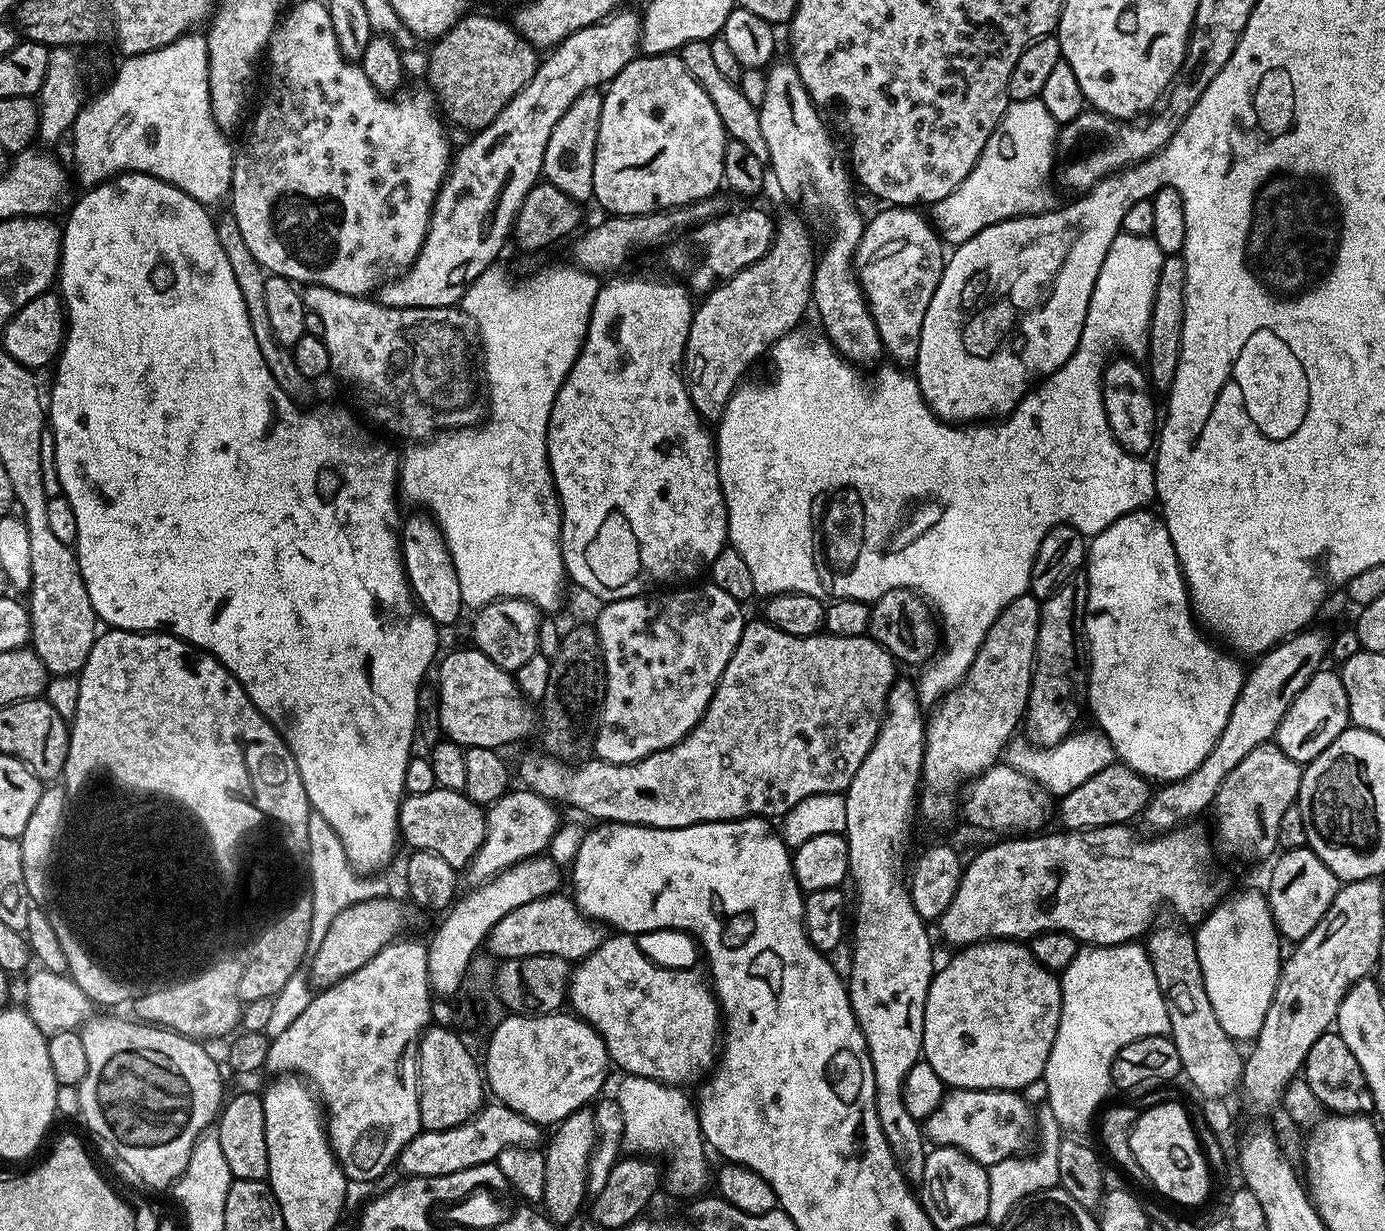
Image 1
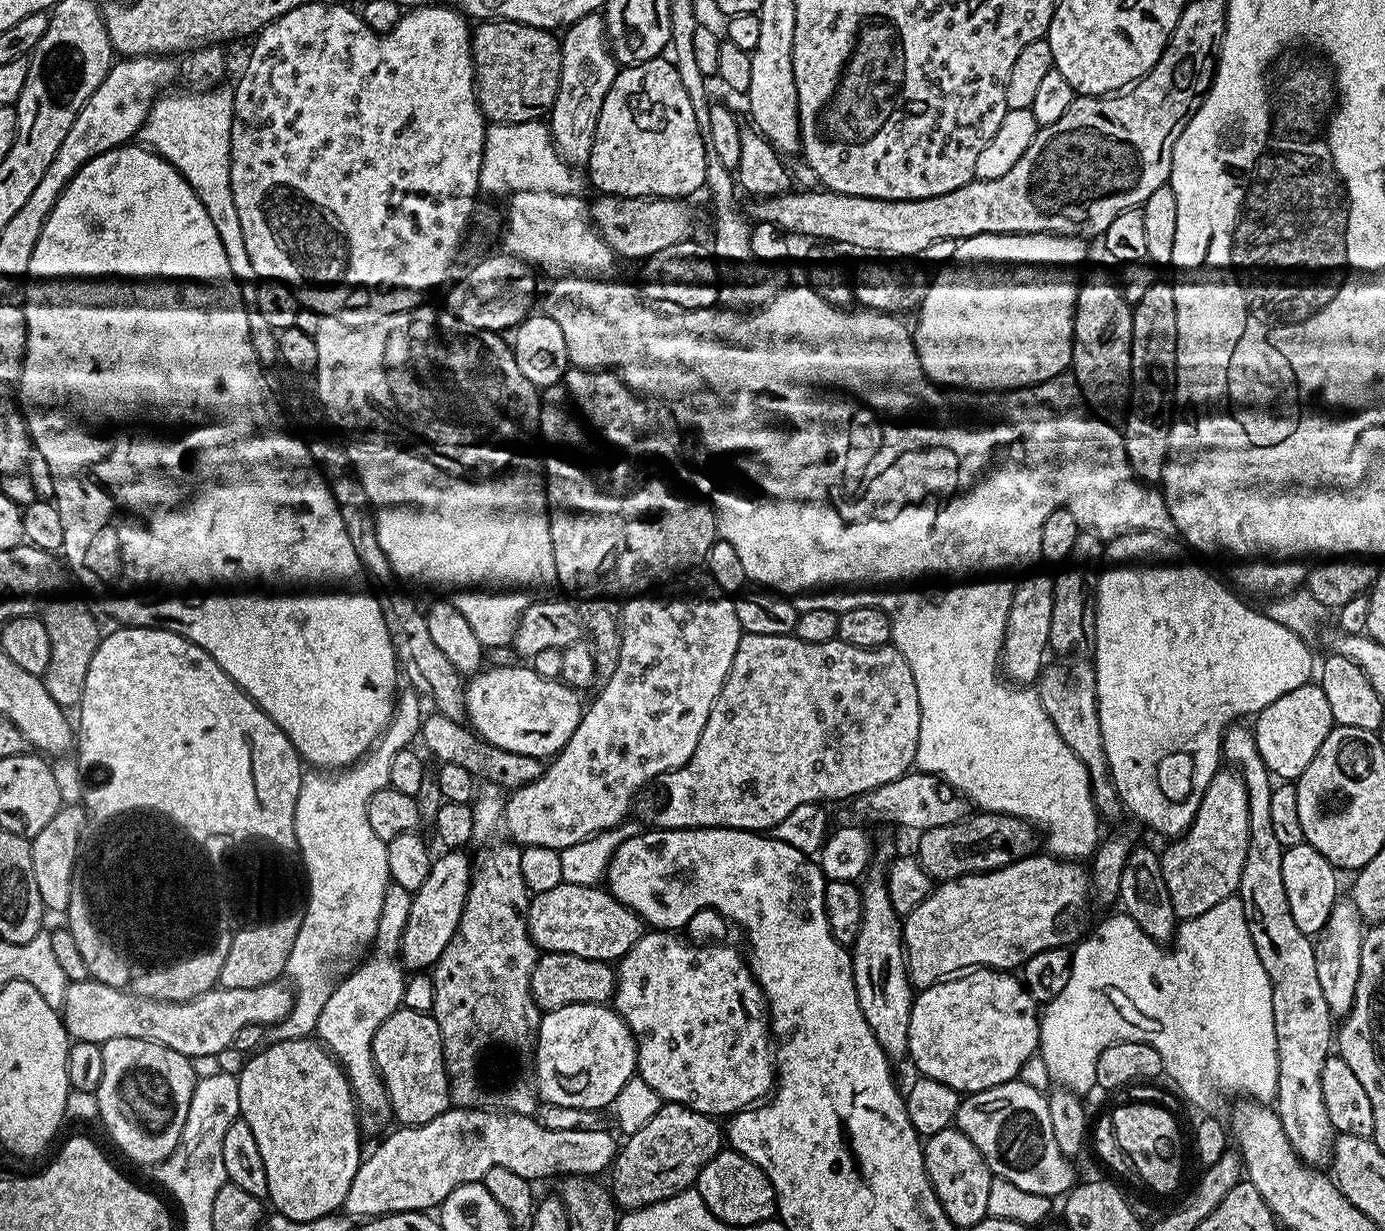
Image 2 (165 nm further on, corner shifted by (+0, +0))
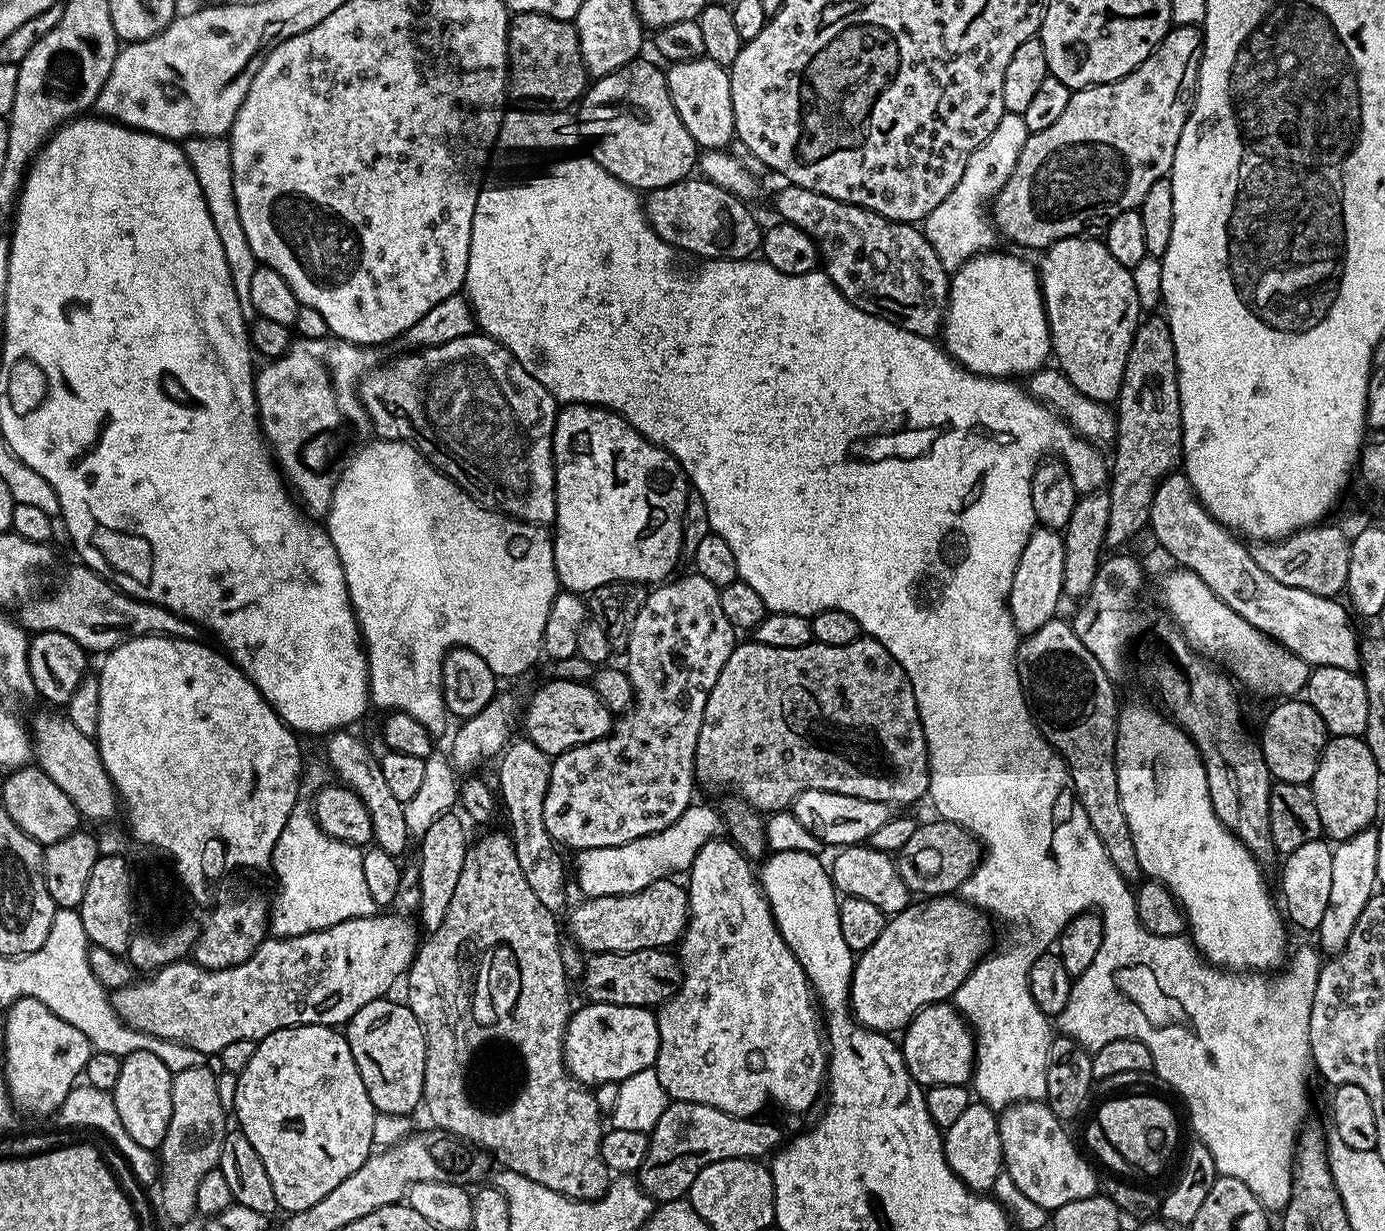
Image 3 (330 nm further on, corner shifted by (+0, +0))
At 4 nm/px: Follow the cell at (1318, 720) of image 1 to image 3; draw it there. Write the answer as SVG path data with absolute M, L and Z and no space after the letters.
M1284 698L1277 704L1280 704L1277 708L1269 710L1260 736L1258 732L1260 752L1273 781L1311 785L1314 770L1318 766L1324 745L1330 739L1330 734L1322 718L1318 718L1318 710L1314 710L1314 706L1310 706L1307 699Z

